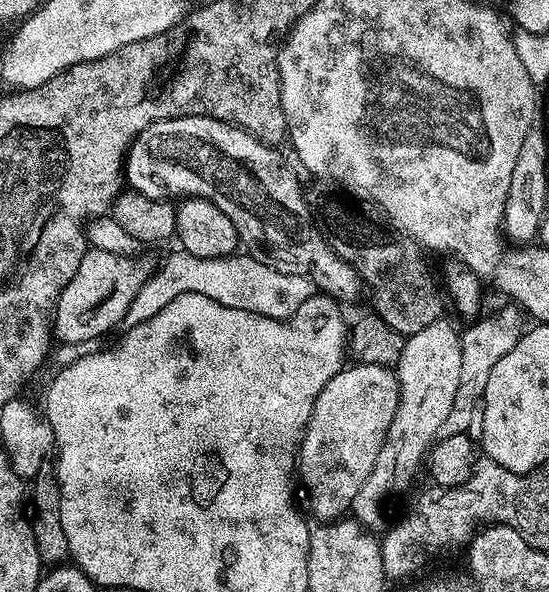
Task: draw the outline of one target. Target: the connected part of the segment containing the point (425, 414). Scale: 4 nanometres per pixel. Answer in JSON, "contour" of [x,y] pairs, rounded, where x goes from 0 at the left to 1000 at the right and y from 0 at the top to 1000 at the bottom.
{"contour":[[[796,537],[780,554],[765,554],[765,561],[745,566],[721,613],[729,657],[725,694],[692,757],[692,770],[685,770],[678,799],[663,811],[663,824],[648,831],[641,856],[643,873],[676,897],[705,894],[703,860],[723,834],[736,833],[752,818],[761,792],[767,787],[770,792],[783,755],[800,738],[798,725],[818,709],[827,677],[836,677],[842,568],[836,552],[827,552],[816,537]]]}

